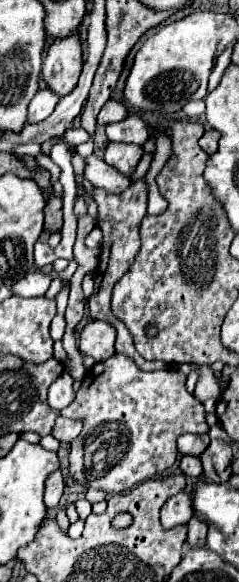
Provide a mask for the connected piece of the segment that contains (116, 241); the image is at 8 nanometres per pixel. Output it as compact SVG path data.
M140 177L136 179L128 191L120 193L120 195L112 195L112 193L106 193L104 189L96 189L94 191L94 201L98 203L98 213L100 213L100 219L98 219L98 227L102 229L104 233L104 243L102 243L102 253L100 253L100 269L94 271L94 281L96 281L96 289L94 289L94 295L90 297L88 301L88 311L90 311L90 317L92 319L102 319L102 321L108 321L114 325L116 329L116 353L124 353L128 357L134 359L134 363L142 369L142 371L154 371L154 369L166 369L168 365L166 363L150 363L146 361L144 357L141 357L136 353L134 349L134 341L128 333L128 329L124 327L122 321L118 321L112 311L110 311L110 295L112 295L112 287L114 283L118 281L118 277L122 277L126 273L126 269L130 269L136 253L140 251L140 223L142 219L146 217L146 205L148 205L148 183L146 183L146 177Z

